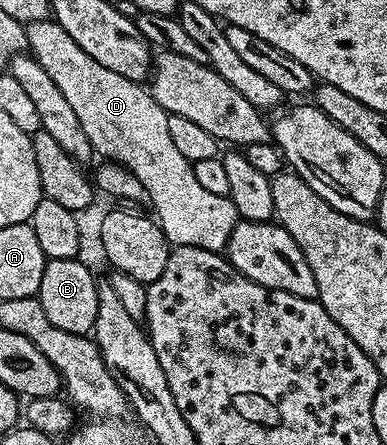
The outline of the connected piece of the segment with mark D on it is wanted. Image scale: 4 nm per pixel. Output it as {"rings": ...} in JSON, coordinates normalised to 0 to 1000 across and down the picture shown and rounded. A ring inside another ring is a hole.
{"rings":[[[134,40],[72,56],[70,70],[72,115],[101,139],[101,148],[132,166],[132,184],[163,202],[163,220],[173,220],[183,247],[194,247],[194,265],[204,265],[204,283],[214,283],[214,301],[225,301],[243,344],[274,362],[305,364],[359,400],[385,438],[382,456],[406,474],[401,492],[439,551],[504,553],[579,569],[592,555],[597,517],[607,517],[618,492],[607,463],[589,440],[545,436],[514,418],[494,362],[473,355],[473,346],[463,346],[463,335],[442,321],[442,299],[432,294],[437,254],[406,236],[382,196],[351,180],[318,175],[318,166],[297,166],[297,157],[276,157],[276,148],[256,148],[235,121],[214,121],[214,112],[194,103],[194,85],[183,85],[183,76],[173,76],[173,67],[163,67],[163,58],[152,58]]]}

